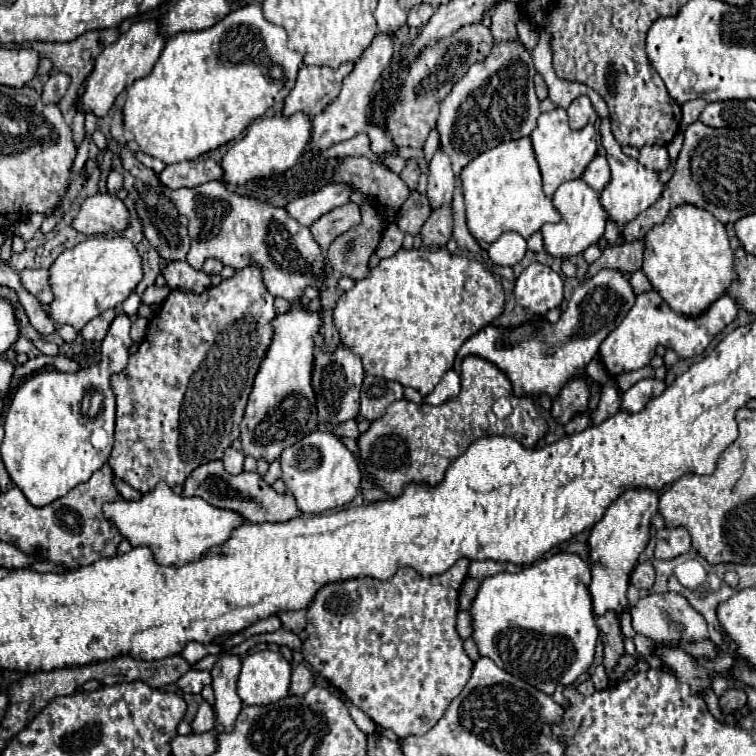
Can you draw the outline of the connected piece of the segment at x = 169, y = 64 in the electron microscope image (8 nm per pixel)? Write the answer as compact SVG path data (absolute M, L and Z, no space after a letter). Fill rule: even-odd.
M251 3L247 7L229 13L225 19L221 19L217 25L209 29L189 31L189 33L183 31L169 37L153 71L147 77L137 79L127 89L127 101L123 107L125 129L135 135L135 141L139 143L143 153L161 159L165 165L197 159L199 155L237 139L251 121L261 117L277 101L283 101L291 93L291 87L295 87L295 79L301 63L303 63L303 55L287 47L285 29L269 23L263 17L261 5ZM223 39L229 51L239 49L239 53L245 53L245 59L225 61L221 53ZM253 47L261 47L257 55L253 55Z

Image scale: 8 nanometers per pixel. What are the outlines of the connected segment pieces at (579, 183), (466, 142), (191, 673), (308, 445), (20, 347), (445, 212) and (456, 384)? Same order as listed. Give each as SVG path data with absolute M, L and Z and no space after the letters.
M583 179L563 183L553 195L553 205L561 211L563 219L557 225L543 225L541 227L545 249L551 257L565 259L565 257L579 255L603 237L605 223L607 223L607 213L601 205L599 193L593 187L589 187L587 183L583 183Z
M507 41L497 43L489 57L475 63L467 75L455 83L441 103L441 115L437 119L441 145L453 161L455 177L461 175L463 167L467 167L475 155L481 155L499 143L531 135L541 113L533 77L535 67L529 51L517 41Z
M189 669L179 681L177 681L177 687L183 691L183 693L191 693L191 695L197 695L201 693L201 689L205 685L211 683L211 675L209 671L195 671L195 669Z
M309 433L299 443L287 447L281 453L279 461L283 469L283 481L287 489L293 493L297 507L303 513L323 513L327 509L347 505L355 499L359 491L361 471L357 467L357 461L353 453L343 445L343 441L333 433Z
M23 337L17 339L17 343L13 345L13 349L15 349L17 353L25 353L29 359L33 359L33 357L41 357L41 355L43 355L43 353L31 343L31 339L23 339Z
M453 205L437 207L425 221L421 237L425 245L445 247L445 243L453 237Z
M449 371L441 379L441 383L435 387L435 391L431 395L423 397L423 403L427 403L427 405L443 405L445 401L457 397L459 391L461 391L461 379L459 379L459 375L455 371Z

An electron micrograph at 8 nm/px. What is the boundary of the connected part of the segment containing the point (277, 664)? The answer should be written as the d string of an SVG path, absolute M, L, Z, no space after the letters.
M255 651L241 659L237 695L245 705L269 705L289 693L291 665L275 651Z

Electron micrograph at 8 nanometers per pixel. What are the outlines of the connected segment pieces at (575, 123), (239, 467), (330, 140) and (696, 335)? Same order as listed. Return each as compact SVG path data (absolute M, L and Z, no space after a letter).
M579 95L567 109L569 115L569 127L571 129L583 129L587 123L595 123L599 119L597 111L593 109L587 95Z
M229 447L229 449L225 451L225 455L223 455L221 461L223 461L225 469L227 469L231 475L237 475L237 473L243 471L243 453L241 453L241 451L235 451L233 447Z
M377 33L377 35L375 35L375 39L373 39L373 43L365 49L365 53L361 55L361 59L355 63L353 71L351 71L351 73L343 79L343 87L341 87L341 91L339 91L339 95L337 95L337 99L335 99L333 103L329 103L329 105L325 107L325 111L321 111L321 113L313 119L313 135L311 135L311 145L309 145L309 149L323 151L323 149L327 149L327 147L331 147L331 145L335 145L335 143L341 143L341 141L347 141L347 139L355 137L357 133L366 133L370 138L370 148L374 153L380 154L384 151L395 151L395 153L404 159L411 158L413 153L405 153L405 151L413 148L393 147L391 138L381 128L373 126L367 122L367 111L369 111L369 109L367 109L367 105L369 105L369 101L371 101L373 89L375 89L375 83L377 83L377 79L379 79L381 71L383 71L383 69L391 63L391 55L393 55L393 33Z
M647 291L643 295L637 295L633 309L627 313L627 317L621 321L621 325L615 327L607 335L607 339L601 343L601 347L599 347L601 361L607 367L609 375L615 377L615 375L621 375L623 371L633 371L633 369L641 369L641 367L649 365L649 361L655 355L657 345L671 347L683 359L701 355L707 349L707 345L711 343L711 339L715 335L719 335L737 317L739 309L741 307L733 297L723 295L705 313L701 313L697 317L687 317L687 315L675 313L661 299L661 295L657 291Z

